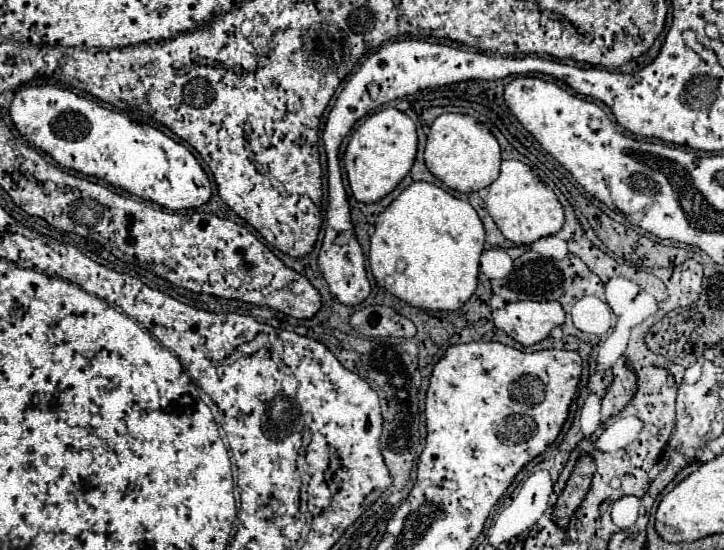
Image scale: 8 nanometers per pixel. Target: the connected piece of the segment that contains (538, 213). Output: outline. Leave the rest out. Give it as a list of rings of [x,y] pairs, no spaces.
[[[503,160],[499,178],[489,186],[485,198],[487,212],[503,232],[503,236],[515,244],[529,246],[543,236],[557,234],[563,226],[563,208],[555,192],[539,180],[539,176],[519,160]]]

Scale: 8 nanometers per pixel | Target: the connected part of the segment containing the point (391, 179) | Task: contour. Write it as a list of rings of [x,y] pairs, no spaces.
[[[383,108],[365,118],[365,122],[351,136],[343,162],[355,200],[363,203],[379,202],[395,190],[395,186],[409,174],[417,154],[415,122],[397,108]]]

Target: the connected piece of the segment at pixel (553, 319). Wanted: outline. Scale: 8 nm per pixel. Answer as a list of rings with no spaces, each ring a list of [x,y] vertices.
[[[511,302],[501,310],[493,310],[495,326],[505,330],[523,346],[545,340],[555,326],[565,322],[565,310],[559,302]]]

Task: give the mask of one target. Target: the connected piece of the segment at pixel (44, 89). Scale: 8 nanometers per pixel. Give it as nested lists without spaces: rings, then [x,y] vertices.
[[[29,86],[21,88],[11,104],[11,120],[17,126],[19,134],[35,148],[49,154],[59,166],[77,170],[85,176],[93,176],[105,180],[111,186],[117,186],[141,200],[151,200],[167,210],[183,210],[183,208],[199,208],[211,198],[211,182],[197,158],[189,148],[175,142],[161,130],[133,122],[125,112],[113,112],[99,102],[79,98],[71,90],[63,90],[57,86]]]

